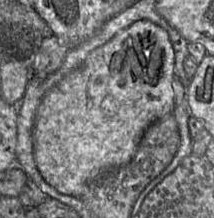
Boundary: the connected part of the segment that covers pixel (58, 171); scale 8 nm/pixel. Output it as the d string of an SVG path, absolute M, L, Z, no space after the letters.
M150 20L134 22L128 28L118 32L108 42L92 50L80 66L70 71L45 93L38 106L33 126L34 158L37 168L45 181L61 194L81 198L89 191L90 185L103 174L110 169L127 164L135 155L146 129L163 116L173 113L175 107L173 80L174 50L169 35L166 30Z

